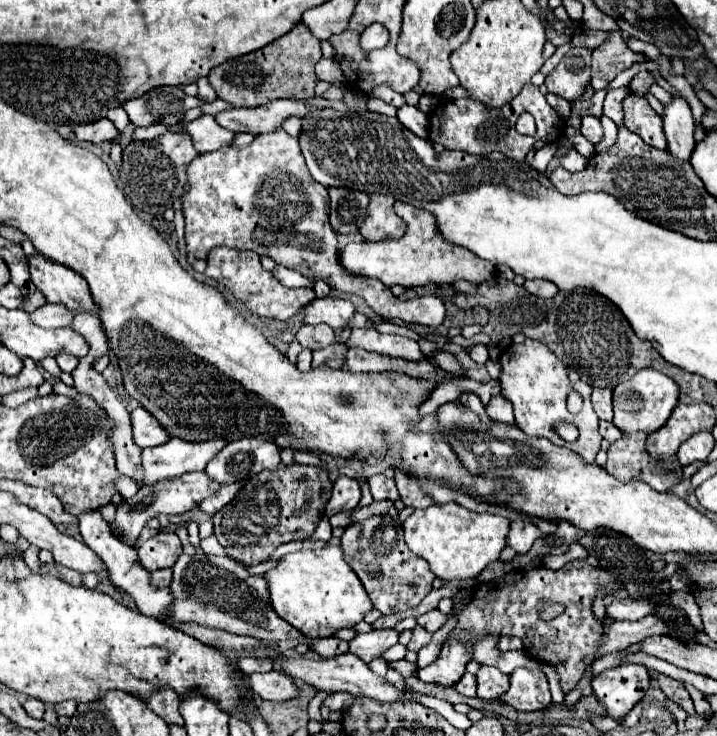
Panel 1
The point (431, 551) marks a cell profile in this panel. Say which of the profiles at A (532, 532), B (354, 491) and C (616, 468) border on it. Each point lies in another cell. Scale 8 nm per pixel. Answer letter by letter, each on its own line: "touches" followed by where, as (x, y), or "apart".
A: touches (508, 533)
B: apart
C: apart

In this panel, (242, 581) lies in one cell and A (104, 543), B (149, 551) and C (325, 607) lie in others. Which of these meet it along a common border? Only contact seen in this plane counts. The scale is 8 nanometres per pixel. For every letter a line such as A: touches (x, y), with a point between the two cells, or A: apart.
A: touches (171, 604)
B: touches (177, 560)
C: touches (276, 611)

